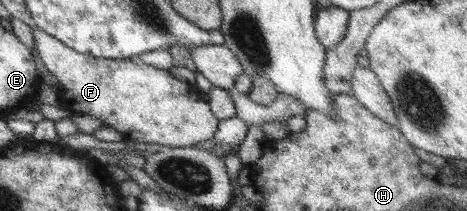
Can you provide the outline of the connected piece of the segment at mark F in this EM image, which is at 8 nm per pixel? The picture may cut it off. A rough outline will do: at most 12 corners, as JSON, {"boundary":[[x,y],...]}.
{"boundary":[[39,28],[62,105],[128,140],[193,147],[219,120],[198,88],[79,54]]}

